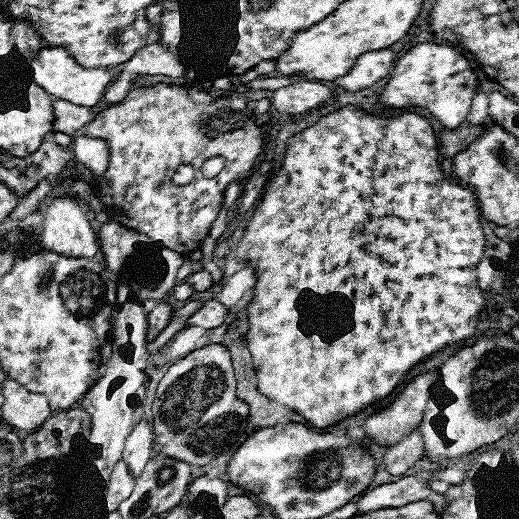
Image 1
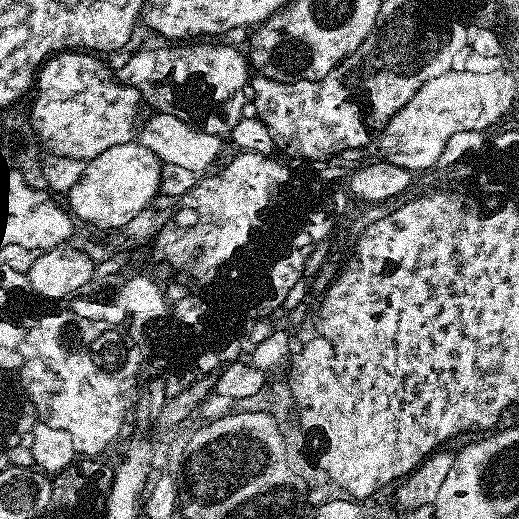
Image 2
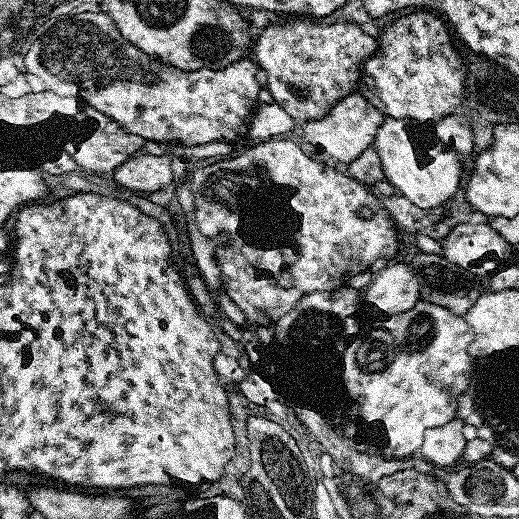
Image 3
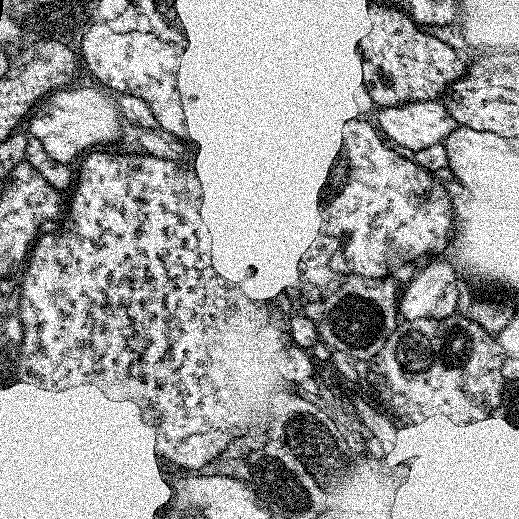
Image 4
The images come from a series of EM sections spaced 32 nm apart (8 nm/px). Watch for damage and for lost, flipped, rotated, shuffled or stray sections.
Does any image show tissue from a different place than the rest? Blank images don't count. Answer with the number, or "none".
none

